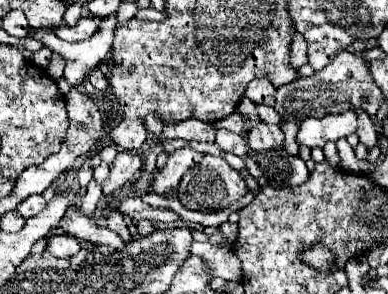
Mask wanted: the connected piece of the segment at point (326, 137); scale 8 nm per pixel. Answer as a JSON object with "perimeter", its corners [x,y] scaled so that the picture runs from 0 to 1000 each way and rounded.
{"perimeter":[[[884,378],[869,391],[838,391],[827,405],[796,398],[791,412],[776,418],[765,480],[771,480],[771,493],[832,507],[832,493],[843,480],[874,480],[915,446],[920,446],[920,384]]]}

